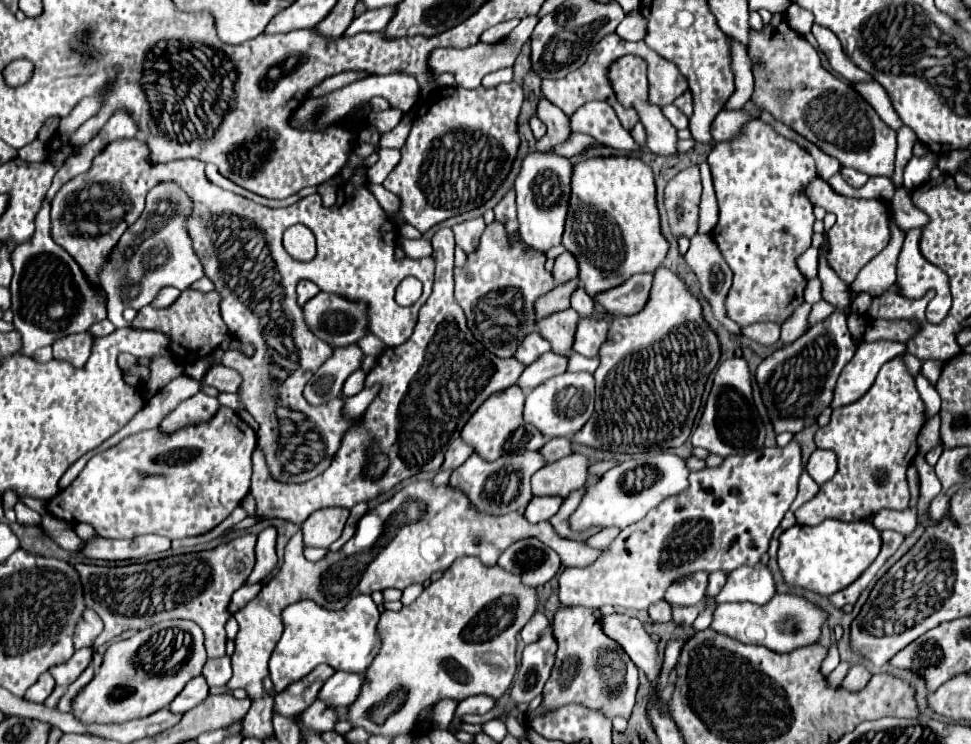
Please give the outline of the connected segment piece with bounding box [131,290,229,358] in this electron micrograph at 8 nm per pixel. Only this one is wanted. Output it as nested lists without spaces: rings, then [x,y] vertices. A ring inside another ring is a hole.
[[[183,290],[181,296],[163,310],[157,310],[153,306],[143,306],[135,320],[131,322],[131,328],[141,330],[157,330],[171,336],[171,352],[175,358],[197,354],[197,356],[209,356],[217,344],[221,344],[229,330],[219,314],[219,294],[217,292],[197,292],[197,290]]]

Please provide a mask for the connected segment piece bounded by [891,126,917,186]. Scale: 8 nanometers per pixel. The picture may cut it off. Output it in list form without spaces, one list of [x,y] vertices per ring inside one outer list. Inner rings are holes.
[[[901,126],[897,130],[897,162],[895,162],[895,178],[891,178],[895,186],[903,184],[901,182],[903,180],[903,168],[907,166],[907,162],[913,156],[915,142],[917,142],[917,136],[909,126]]]

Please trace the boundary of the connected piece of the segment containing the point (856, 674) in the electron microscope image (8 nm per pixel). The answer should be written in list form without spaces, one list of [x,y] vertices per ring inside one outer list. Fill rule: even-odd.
[[[853,666],[853,668],[849,668],[841,688],[849,690],[849,692],[859,692],[859,690],[863,690],[867,686],[869,680],[871,680],[871,674],[867,672],[865,666]]]

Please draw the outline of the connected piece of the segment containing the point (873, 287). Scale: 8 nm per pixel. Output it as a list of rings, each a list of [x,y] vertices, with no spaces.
[[[885,202],[885,204],[887,204],[887,214],[889,214],[889,226],[891,226],[891,238],[887,242],[889,246],[885,246],[859,272],[855,286],[853,286],[857,292],[867,292],[871,296],[881,294],[883,290],[887,290],[887,286],[891,286],[891,282],[895,282],[895,278],[897,278],[897,256],[899,256],[903,240],[905,240],[905,232],[901,232],[901,228],[895,222],[891,202]]]

